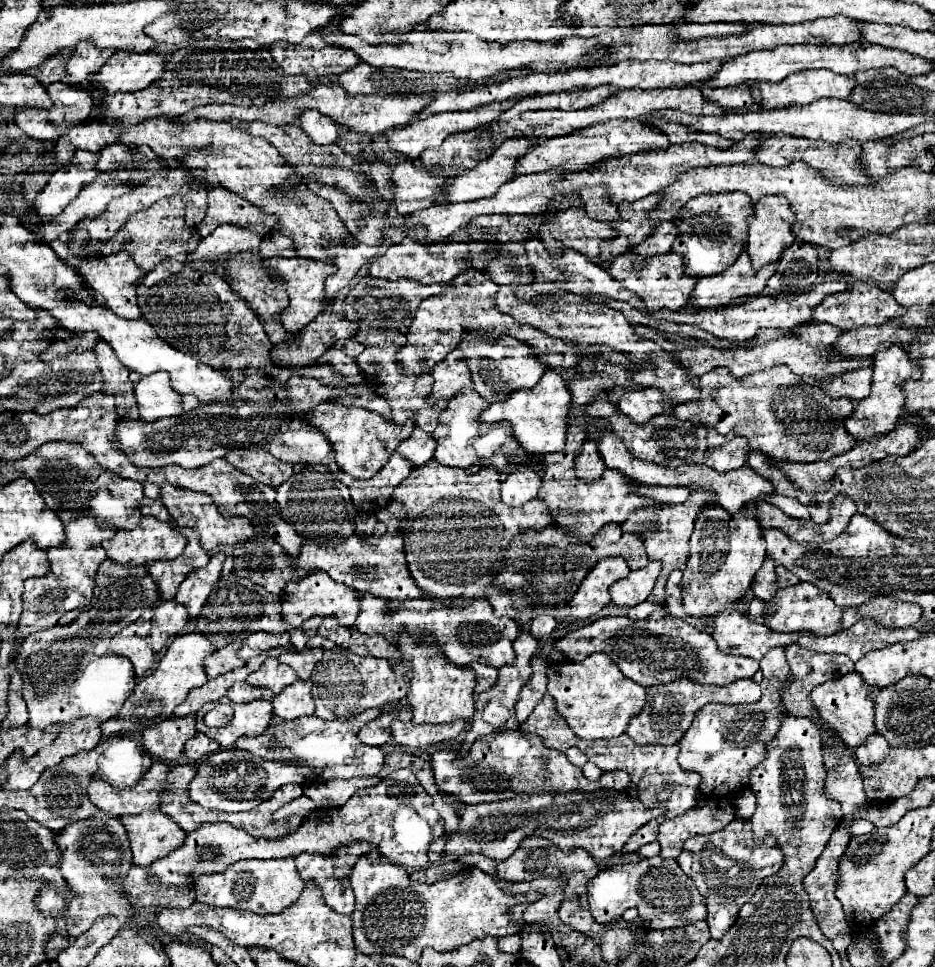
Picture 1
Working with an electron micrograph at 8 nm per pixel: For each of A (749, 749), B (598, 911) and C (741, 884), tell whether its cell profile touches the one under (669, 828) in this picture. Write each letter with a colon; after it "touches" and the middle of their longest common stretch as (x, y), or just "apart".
A: touches (716, 795)
B: touches (667, 858)
C: touches (702, 834)

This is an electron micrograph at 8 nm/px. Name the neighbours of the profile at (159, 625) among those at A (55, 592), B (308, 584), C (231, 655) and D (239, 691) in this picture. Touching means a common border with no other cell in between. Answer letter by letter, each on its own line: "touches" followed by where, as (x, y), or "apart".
A: apart
B: apart
C: apart
D: apart

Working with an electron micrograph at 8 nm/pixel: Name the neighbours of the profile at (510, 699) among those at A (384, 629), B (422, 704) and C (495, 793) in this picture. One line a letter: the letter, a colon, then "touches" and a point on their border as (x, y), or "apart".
A: touches (513, 651)
B: touches (473, 703)
C: touches (505, 729)

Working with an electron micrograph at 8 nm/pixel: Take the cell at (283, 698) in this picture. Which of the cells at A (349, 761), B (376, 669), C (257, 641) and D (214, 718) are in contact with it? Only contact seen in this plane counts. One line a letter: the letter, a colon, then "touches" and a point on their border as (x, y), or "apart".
A: touches (300, 717)
B: touches (313, 696)
C: apart
D: apart

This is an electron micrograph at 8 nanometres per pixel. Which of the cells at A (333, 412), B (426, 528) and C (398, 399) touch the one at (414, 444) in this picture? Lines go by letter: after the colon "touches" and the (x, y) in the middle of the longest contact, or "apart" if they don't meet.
A: touches (406, 439)
B: touches (424, 463)
C: touches (422, 429)

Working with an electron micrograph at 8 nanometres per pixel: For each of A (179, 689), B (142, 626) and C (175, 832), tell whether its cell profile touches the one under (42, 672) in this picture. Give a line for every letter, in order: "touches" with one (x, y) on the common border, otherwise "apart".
A: touches (120, 710)
B: touches (122, 655)
C: apart

